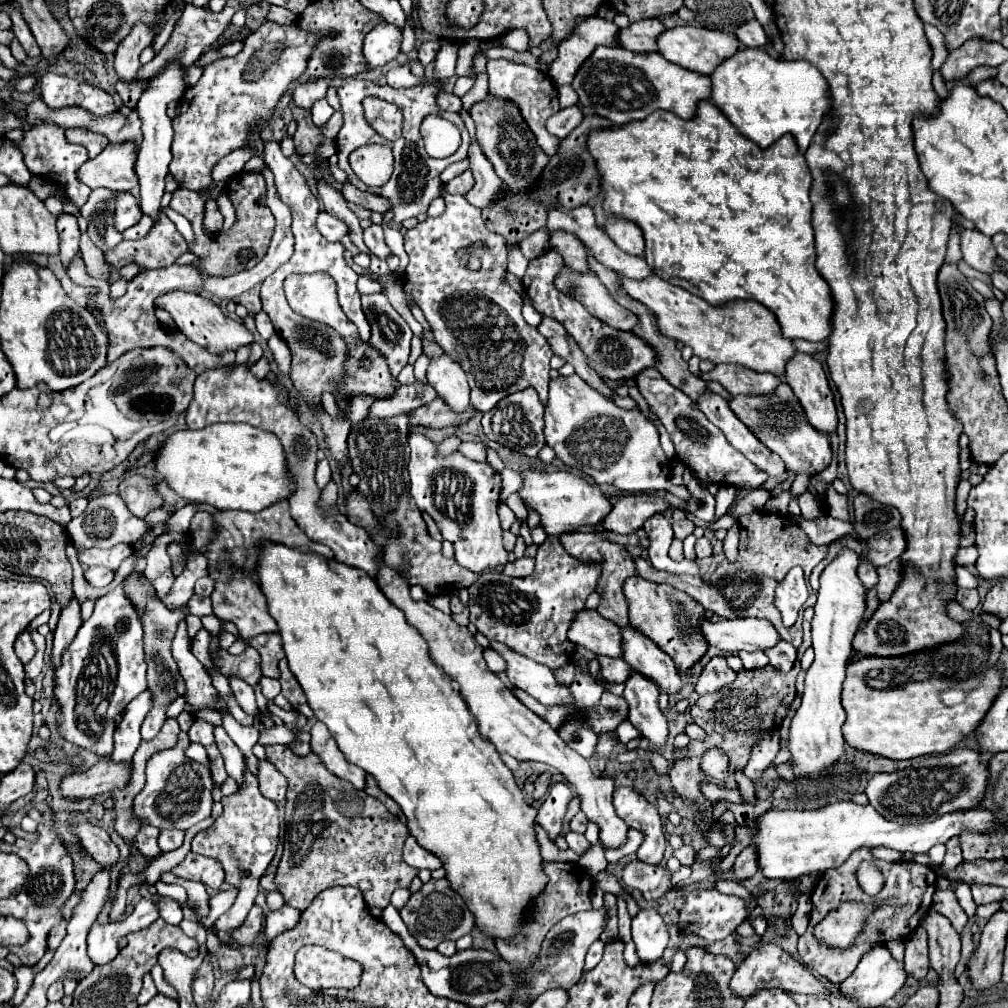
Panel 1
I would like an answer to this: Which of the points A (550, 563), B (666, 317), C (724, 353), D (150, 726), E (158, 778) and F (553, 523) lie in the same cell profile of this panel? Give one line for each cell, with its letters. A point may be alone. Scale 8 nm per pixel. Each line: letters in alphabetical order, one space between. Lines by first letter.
A
B C
D
E
F

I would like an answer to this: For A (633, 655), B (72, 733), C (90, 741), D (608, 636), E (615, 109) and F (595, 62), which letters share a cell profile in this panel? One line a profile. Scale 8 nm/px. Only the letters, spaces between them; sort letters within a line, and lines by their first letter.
A
B C
D
E F

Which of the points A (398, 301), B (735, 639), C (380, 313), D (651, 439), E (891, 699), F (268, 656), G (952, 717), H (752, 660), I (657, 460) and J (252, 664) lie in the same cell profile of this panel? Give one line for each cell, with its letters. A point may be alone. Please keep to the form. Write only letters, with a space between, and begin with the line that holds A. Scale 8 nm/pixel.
A
B
C
D I
E G
F
H
J

